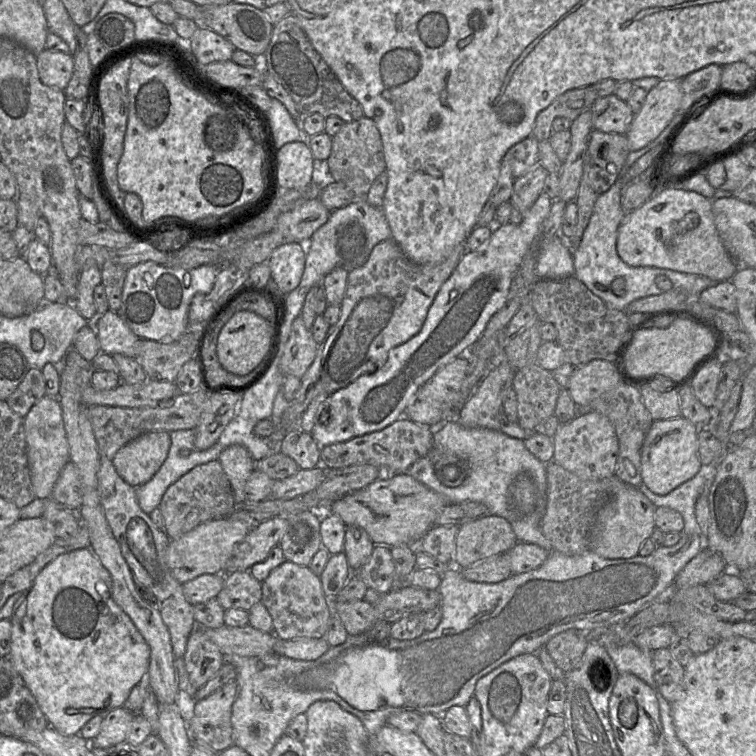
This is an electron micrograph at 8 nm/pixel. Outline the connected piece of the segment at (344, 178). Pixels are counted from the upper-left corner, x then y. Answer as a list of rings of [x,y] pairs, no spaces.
[[[362,118],[344,122],[338,133],[332,137],[332,149],[325,162],[326,181],[345,186],[356,197],[366,198],[376,178],[386,170],[381,135],[373,120]]]

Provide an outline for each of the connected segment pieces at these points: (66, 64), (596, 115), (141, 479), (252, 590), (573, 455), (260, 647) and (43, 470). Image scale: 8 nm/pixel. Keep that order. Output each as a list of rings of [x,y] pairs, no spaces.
[[[45,48],[37,55],[37,70],[43,84],[64,91],[74,75],[73,55]]]
[[[614,94],[598,97],[590,110],[593,129],[605,133],[626,134],[634,117],[627,102]]]
[[[167,431],[147,432],[121,447],[112,463],[117,474],[136,488],[147,483],[167,458],[171,445]]]
[[[235,571],[224,576],[224,584],[217,595],[223,609],[243,609],[249,611],[262,599],[261,582],[249,571]]]
[[[598,412],[578,413],[570,422],[559,423],[553,445],[553,461],[583,479],[599,480],[615,475],[618,437],[611,421]]]
[[[249,624],[244,627],[223,625],[217,629],[204,629],[208,638],[225,657],[256,657],[274,653],[277,636],[255,629]]]
[[[44,396],[23,417],[26,455],[35,499],[51,497],[61,470],[70,461],[69,445],[64,428],[62,408],[57,397]]]

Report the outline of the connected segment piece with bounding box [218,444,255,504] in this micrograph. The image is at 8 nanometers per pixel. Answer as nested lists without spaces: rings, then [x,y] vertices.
[[[231,445],[220,453],[218,461],[229,479],[235,503],[247,502],[245,487],[251,473],[255,470],[255,461],[250,453],[241,445]]]

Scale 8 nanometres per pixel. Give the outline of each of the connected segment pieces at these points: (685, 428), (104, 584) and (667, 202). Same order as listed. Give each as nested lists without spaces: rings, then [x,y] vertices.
[[[680,416],[653,421],[641,449],[642,483],[655,494],[666,495],[702,469],[698,457],[698,426]]]
[[[91,548],[76,549],[57,556],[36,576],[32,585],[22,592],[13,607],[11,622],[11,644],[9,660],[22,677],[25,685],[35,697],[40,709],[47,717],[50,727],[63,735],[79,735],[83,726],[99,713],[123,707],[131,690],[146,680],[150,660],[150,649],[130,617],[113,600],[112,578]]]
[[[672,187],[660,189],[640,207],[625,212],[618,228],[616,248],[629,266],[665,268],[705,276],[716,282],[731,280],[739,269],[718,234],[712,199]]]

